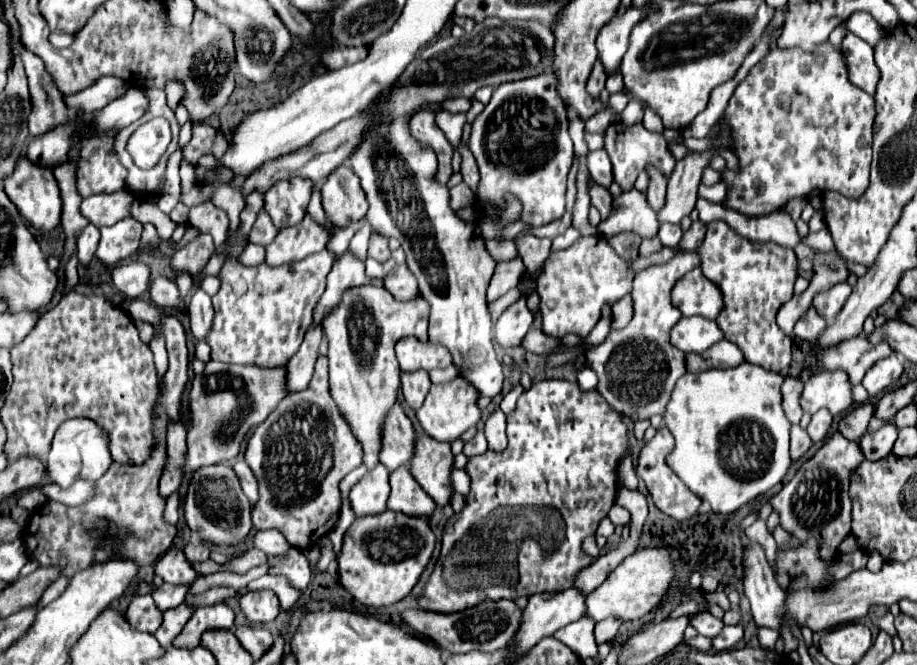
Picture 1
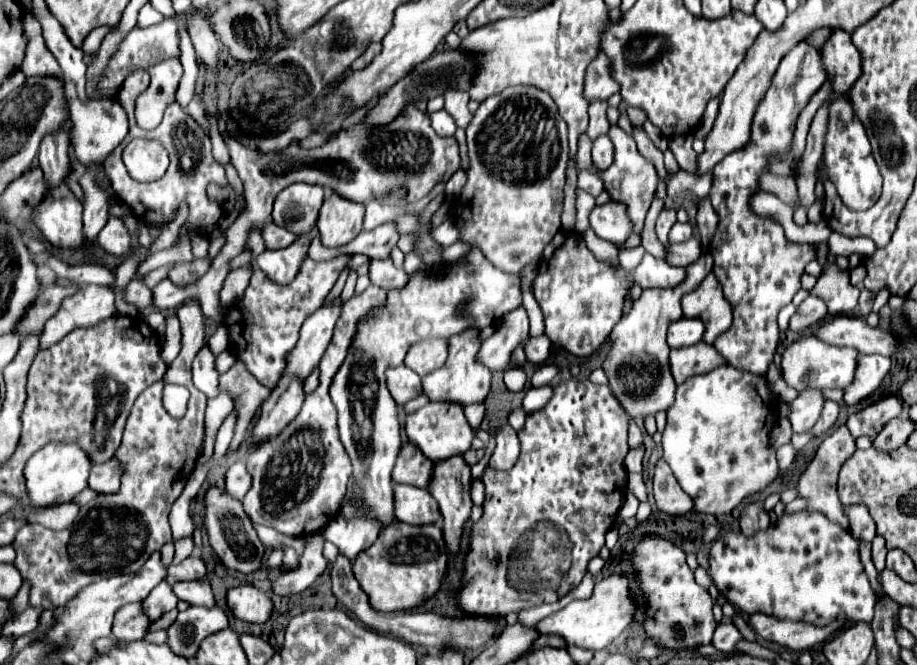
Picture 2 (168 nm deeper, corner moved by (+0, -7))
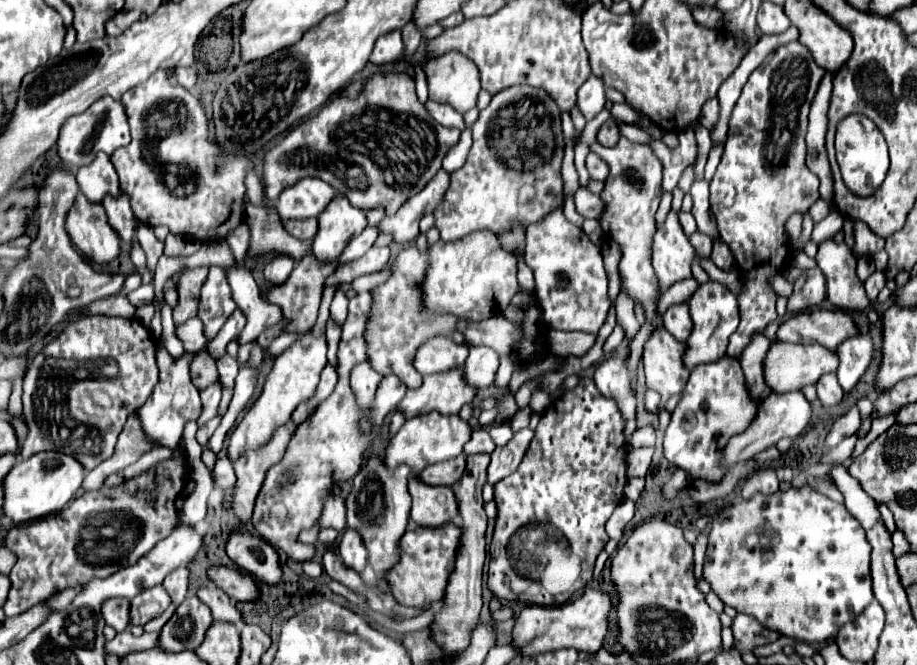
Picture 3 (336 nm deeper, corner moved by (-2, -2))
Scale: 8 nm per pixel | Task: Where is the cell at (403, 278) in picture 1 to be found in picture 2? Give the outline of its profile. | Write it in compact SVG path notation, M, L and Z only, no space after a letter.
M372 259L370 261L370 283L372 285L396 289L396 287L404 287L406 281L408 281L406 271L396 269L392 265L392 259Z

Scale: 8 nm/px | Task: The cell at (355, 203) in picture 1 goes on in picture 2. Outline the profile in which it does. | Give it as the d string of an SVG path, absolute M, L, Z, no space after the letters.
M336 193L324 199L318 217L320 241L324 247L342 247L362 231L364 205L352 203Z

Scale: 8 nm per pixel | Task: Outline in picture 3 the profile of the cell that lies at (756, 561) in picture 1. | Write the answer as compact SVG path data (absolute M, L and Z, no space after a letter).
M758 470L742 486L742 498L752 498L754 494L774 494L778 490L778 478L774 470Z

